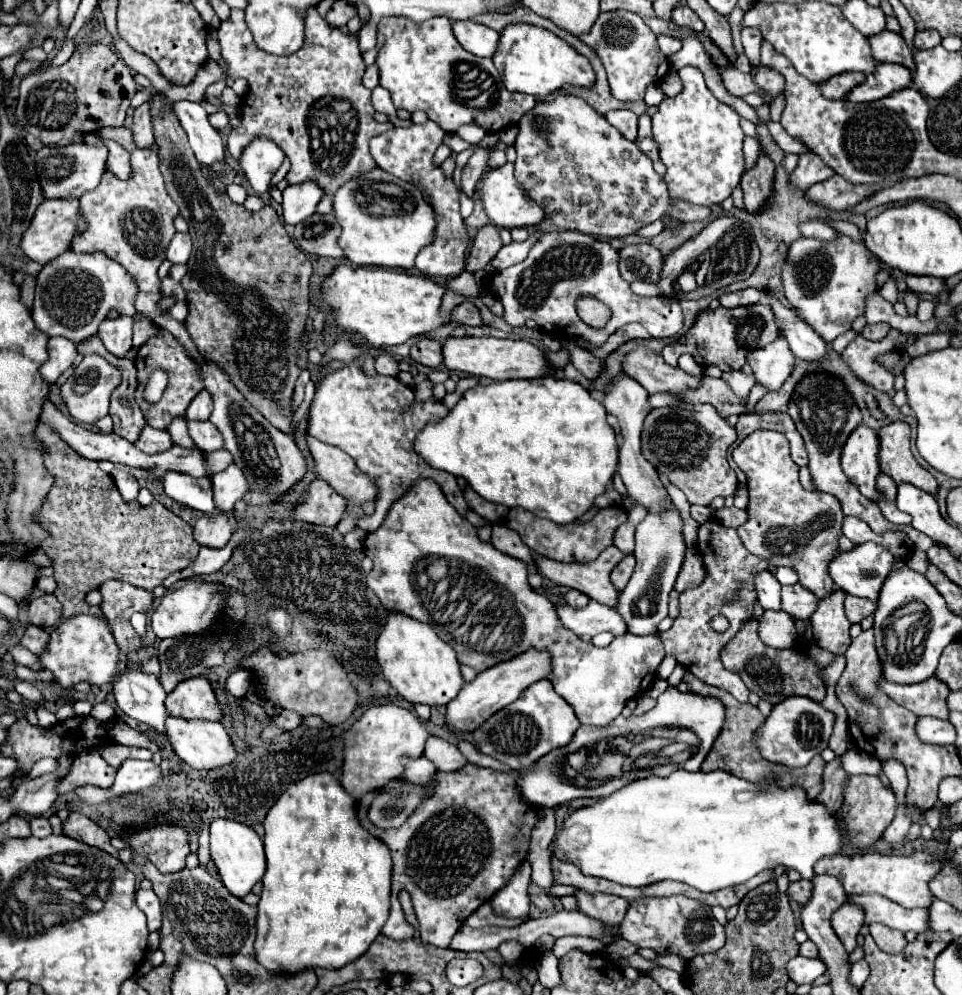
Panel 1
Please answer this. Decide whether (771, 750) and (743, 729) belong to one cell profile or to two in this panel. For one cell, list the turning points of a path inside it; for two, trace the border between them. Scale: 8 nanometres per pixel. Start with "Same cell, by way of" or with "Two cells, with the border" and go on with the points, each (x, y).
Two cells, with the border (764, 717), (759, 729), (753, 733), (753, 743), (767, 761), (786, 765), (787, 767), (801, 768), (808, 765), (813, 760), (813, 757), (821, 754)

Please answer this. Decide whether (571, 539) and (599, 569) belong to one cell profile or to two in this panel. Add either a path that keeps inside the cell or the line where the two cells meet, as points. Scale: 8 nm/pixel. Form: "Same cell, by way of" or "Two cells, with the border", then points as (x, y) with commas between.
Two cells, with the border (534, 554), (544, 555), (549, 559), (562, 561), (563, 563), (589, 562), (597, 559), (607, 547), (613, 544)

